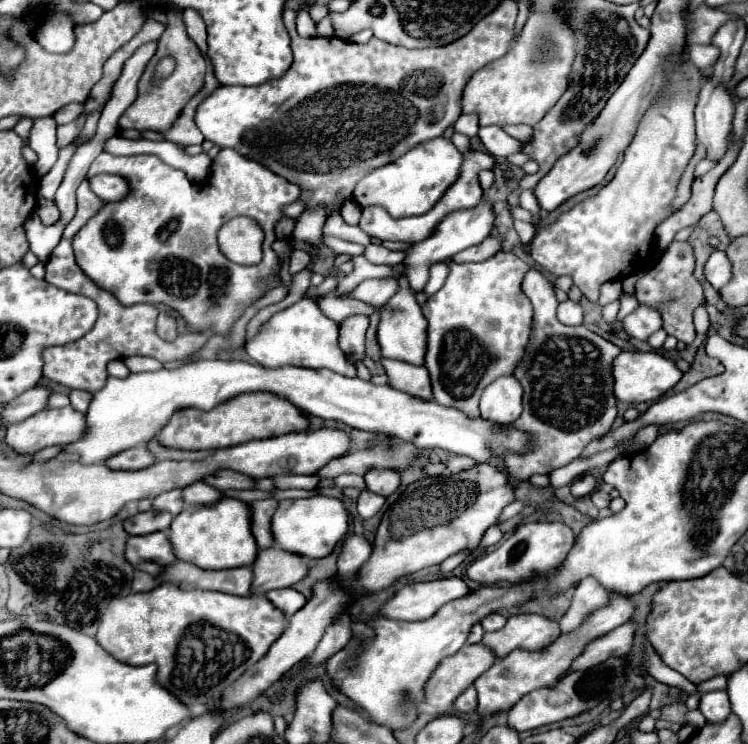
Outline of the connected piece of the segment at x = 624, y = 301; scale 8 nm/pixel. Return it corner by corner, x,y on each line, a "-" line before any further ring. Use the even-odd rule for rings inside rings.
621,294
621,298
619,298
619,304
621,304
621,308
619,308
619,320
623,320
627,314
631,314
635,308
637,308
637,298
633,296
633,294

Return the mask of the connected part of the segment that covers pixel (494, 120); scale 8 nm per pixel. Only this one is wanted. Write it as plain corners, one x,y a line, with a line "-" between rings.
531,12
513,48
471,78
471,84
463,94
463,114
477,112
481,126
535,126
567,90
573,58
573,32
561,20
561,14

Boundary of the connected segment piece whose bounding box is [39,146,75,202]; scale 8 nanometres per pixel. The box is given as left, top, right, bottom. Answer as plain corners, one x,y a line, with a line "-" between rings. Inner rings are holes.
67,146
67,148
59,150
57,164
49,170
49,174
45,174
45,176
39,178
39,196
41,198
51,200
51,202
55,200
55,192
57,192
59,184
63,182
63,174
65,174
65,168
67,168
67,162
69,162
73,150
75,150
73,146

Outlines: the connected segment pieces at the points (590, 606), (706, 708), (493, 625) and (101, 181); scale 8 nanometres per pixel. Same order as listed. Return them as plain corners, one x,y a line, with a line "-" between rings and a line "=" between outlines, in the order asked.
587,578
585,582
581,582
575,588
575,596
573,596
571,608
567,610
567,614
559,622
561,632
573,632
573,630
577,630
577,626
581,626
585,622
585,618
591,614
591,610
603,608
603,604
607,604
607,596
609,596
609,592
605,592
591,578
=
713,690
707,694
701,694
701,704
699,710
703,712
705,720
709,724
721,724
731,716
729,708
729,696
725,690
=
493,614
493,616
485,618
481,622
481,626
483,626
485,632
497,632
497,630
501,630
505,626
505,622
507,622
507,618
503,614
=
115,174
93,176
93,178
89,178
89,186
99,198
103,198
107,202
123,200
129,194
129,182
123,176
115,176

